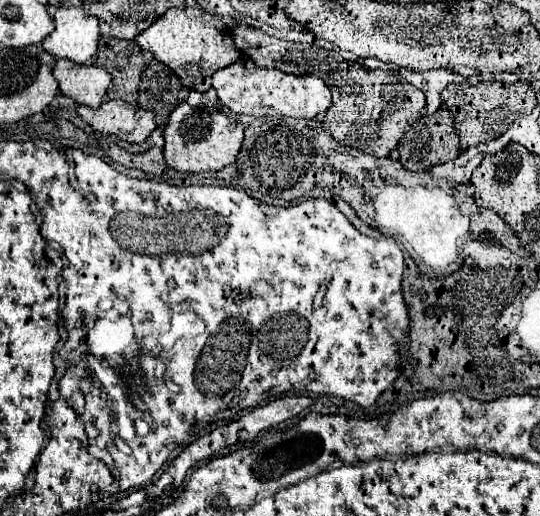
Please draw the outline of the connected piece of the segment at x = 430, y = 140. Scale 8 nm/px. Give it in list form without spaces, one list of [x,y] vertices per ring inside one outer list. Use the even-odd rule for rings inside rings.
[[[440,105],[440,109],[434,111],[432,115],[420,115],[416,119],[416,125],[412,125],[412,129],[402,137],[398,151],[400,151],[402,165],[410,171],[430,169],[438,163],[456,159],[460,155],[460,141],[458,141],[456,127],[454,127],[454,115],[448,113],[444,105]]]

